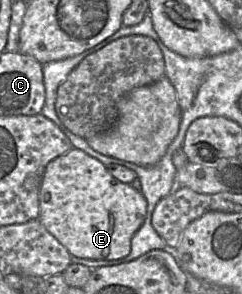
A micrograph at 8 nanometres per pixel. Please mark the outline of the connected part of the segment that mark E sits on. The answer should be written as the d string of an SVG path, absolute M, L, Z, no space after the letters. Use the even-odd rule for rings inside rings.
M72 148L46 166L39 191L39 220L68 250L71 256L90 260L117 260L127 257L131 240L144 223L147 201L130 184L114 178L97 159Z

